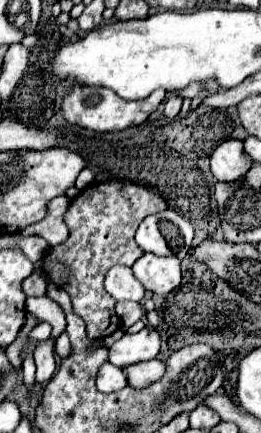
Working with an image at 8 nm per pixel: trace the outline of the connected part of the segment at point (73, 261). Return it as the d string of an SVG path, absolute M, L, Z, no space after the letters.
M113 179L93 183L71 199L63 215L63 221L69 227L69 237L65 243L51 247L45 257L61 261L65 267L69 267L69 277L63 289L71 297L73 311L87 323L87 335L91 339L109 337L121 327L121 321L115 315L115 301L109 297L109 293L105 293L103 279L113 265L133 265L143 255L143 249L135 243L133 235L147 215L155 215L165 209L165 199L151 189Z

